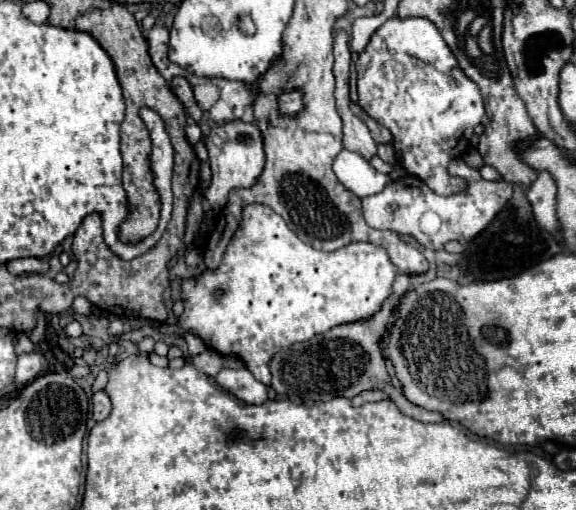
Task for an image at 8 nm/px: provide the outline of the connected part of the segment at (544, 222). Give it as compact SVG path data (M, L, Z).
M539 173L535 183L527 189L527 199L533 207L533 215L535 221L541 229L549 231L549 233L557 233L559 231L559 221L557 221L557 187L551 179L549 173Z

